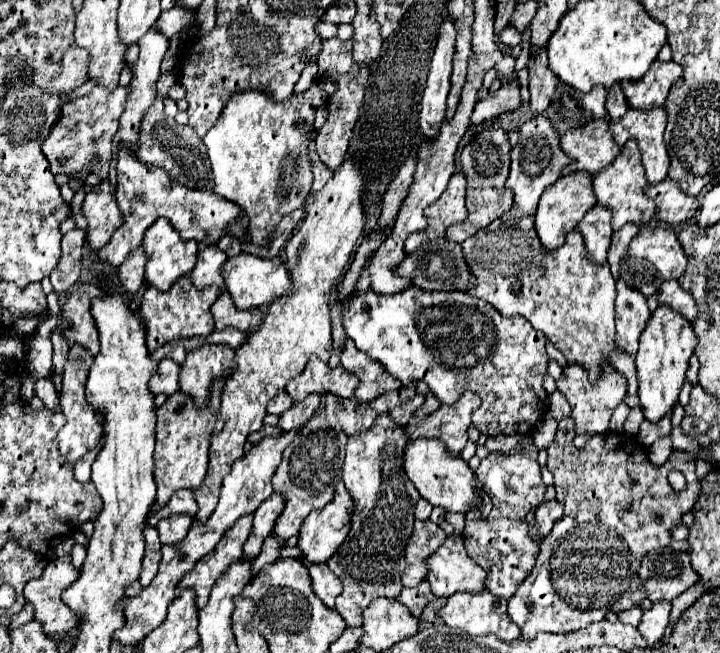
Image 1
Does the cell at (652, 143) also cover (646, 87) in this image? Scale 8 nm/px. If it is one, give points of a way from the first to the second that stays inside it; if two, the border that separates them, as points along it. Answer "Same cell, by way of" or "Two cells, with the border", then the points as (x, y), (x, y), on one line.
Two cells, with the border (630, 108), (634, 108), (637, 110), (652, 110), (654, 107), (664, 107)

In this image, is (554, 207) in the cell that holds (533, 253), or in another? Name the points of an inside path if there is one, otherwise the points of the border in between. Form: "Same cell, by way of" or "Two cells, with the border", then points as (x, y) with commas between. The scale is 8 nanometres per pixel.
Two cells, with the border (534, 217), (534, 227), (537, 231), (538, 239), (541, 246), (549, 252), (560, 248), (565, 243), (567, 234), (576, 229)

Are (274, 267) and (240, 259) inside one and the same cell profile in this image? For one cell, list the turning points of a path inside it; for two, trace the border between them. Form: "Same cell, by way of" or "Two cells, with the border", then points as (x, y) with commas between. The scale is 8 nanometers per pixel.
Same cell, by way of (255, 268)

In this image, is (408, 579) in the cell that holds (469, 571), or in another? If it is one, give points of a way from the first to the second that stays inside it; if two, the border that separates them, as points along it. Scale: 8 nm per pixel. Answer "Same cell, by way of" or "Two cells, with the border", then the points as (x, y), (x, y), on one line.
Two cells, with the border (426, 579), (429, 569), (426, 561), (432, 556), (432, 553), (437, 552), (448, 536)

